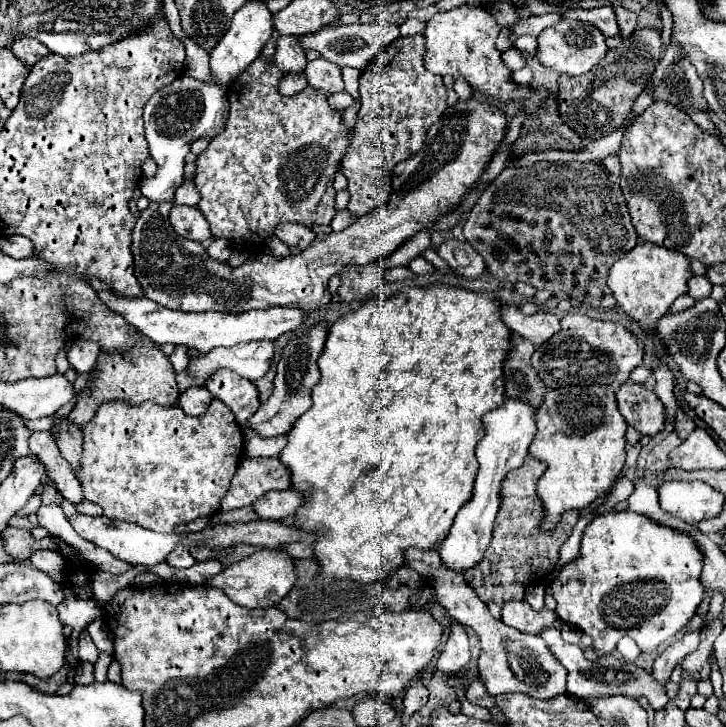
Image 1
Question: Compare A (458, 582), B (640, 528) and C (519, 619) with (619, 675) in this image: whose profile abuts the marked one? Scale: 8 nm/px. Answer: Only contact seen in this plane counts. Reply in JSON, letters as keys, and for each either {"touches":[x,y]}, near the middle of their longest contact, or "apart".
{"A":{"touches":[557,661]},"B":{"touches":[607,653]},"C":{"touches":[549,627]}}

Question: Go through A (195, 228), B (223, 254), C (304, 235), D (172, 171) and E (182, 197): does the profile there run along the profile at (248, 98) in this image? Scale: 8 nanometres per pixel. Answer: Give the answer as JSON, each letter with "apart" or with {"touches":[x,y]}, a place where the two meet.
{"A":{"touches":[206,220]},"B":{"touches":[225,239]},"C":{"touches":[292,224]},"D":{"touches":[227,115]},"E":{"touches":[197,191]}}

